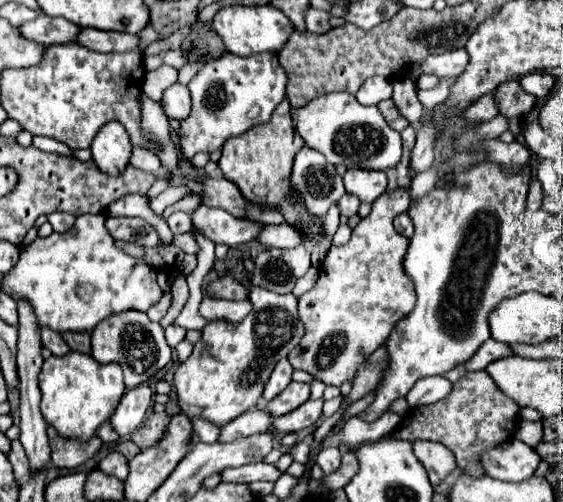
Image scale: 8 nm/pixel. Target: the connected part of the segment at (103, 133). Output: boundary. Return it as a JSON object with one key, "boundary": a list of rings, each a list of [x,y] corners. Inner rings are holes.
{"boundary":[[[119,122],[105,124],[91,144],[97,168],[109,176],[117,176],[123,172],[123,168],[129,166],[131,148],[133,146],[129,142],[129,134]]]}

